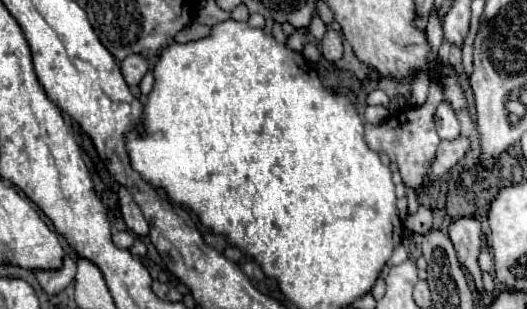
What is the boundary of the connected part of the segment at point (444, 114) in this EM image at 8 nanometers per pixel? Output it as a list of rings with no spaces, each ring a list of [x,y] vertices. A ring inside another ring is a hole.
[[[442,101],[436,111],[436,129],[440,139],[456,139],[460,133],[460,123],[456,119],[456,113],[446,101]]]

